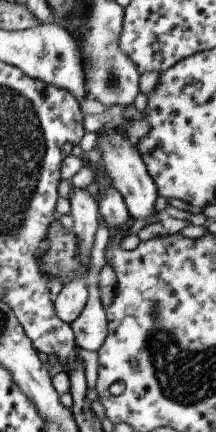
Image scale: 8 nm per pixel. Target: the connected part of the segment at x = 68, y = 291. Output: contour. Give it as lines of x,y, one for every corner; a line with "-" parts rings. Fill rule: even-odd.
79,277
62,285
57,298
53,301
55,315
59,321
67,325
73,323
83,311
87,299
87,288
83,279
84,277

